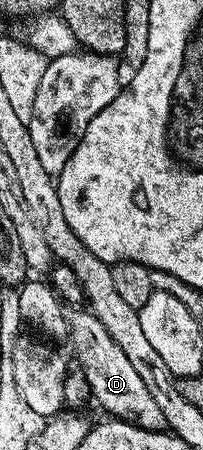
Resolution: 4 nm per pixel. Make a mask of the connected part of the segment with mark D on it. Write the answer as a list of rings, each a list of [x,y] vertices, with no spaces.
[[[74,308],[67,313],[67,329],[75,350],[78,352],[79,367],[89,384],[91,399],[98,402],[113,419],[137,424],[149,432],[163,432],[168,428],[166,416],[150,395],[145,383],[131,365],[127,355],[98,318],[84,308]]]

